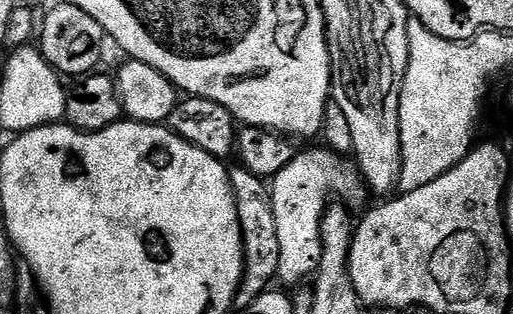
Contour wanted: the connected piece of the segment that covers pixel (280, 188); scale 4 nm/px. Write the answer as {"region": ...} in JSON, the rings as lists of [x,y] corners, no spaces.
{"region":[[[326,149],[299,150],[292,161],[271,179],[269,188],[280,242],[279,283],[295,288],[301,286],[306,277],[311,278],[317,272],[320,253],[323,252],[320,225],[330,193],[352,201],[364,192],[357,166],[353,160],[346,159]]]}

